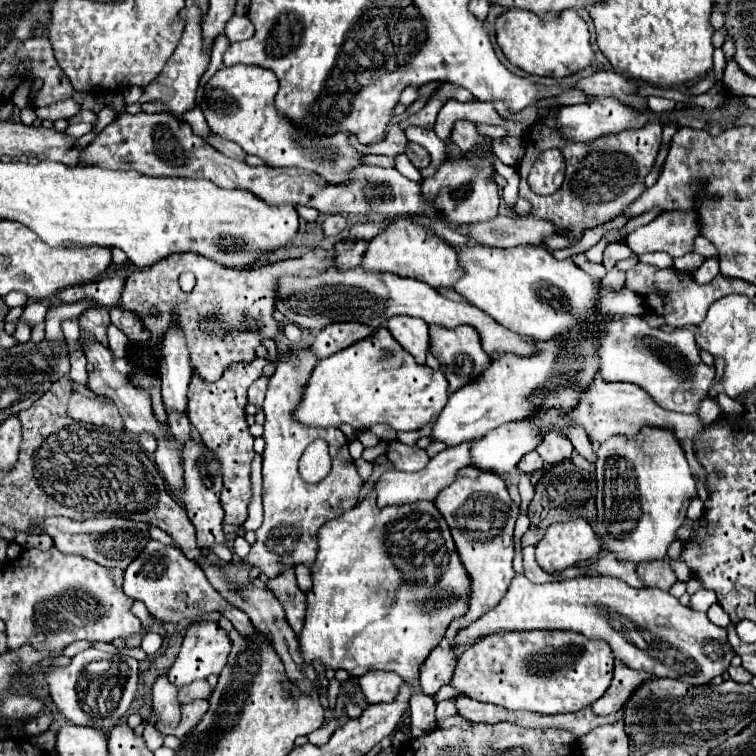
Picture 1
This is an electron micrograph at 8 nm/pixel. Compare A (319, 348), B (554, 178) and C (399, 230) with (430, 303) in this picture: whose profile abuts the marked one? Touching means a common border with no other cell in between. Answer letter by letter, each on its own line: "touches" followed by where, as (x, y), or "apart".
A: touches (349, 321)
B: apart
C: touches (399, 276)

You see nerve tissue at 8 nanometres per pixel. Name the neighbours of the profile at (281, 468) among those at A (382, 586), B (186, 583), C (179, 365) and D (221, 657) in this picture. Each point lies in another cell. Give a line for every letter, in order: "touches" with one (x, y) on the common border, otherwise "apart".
A: touches (319, 529)
B: apart
C: apart
D: apart

